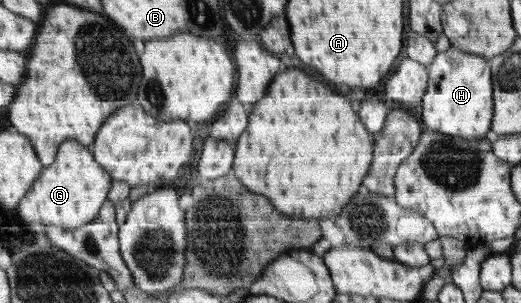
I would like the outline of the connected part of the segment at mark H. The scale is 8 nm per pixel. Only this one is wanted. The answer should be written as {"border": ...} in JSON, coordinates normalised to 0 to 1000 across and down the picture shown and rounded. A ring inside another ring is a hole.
{"border":[[[864,152],[856,168],[841,168],[823,215],[823,294],[810,340],[808,393],[820,422],[858,449],[891,452],[900,465],[925,465],[944,446],[950,327],[946,228],[933,188],[891,175],[879,155]]]}

